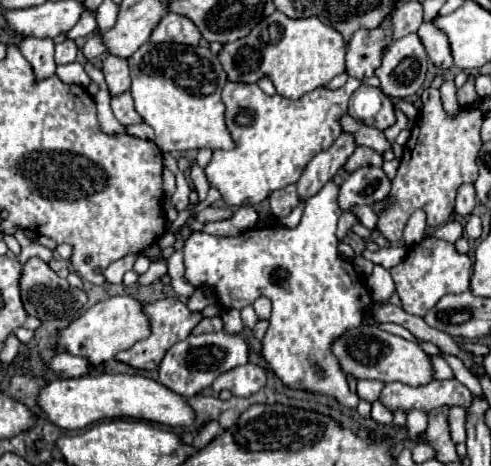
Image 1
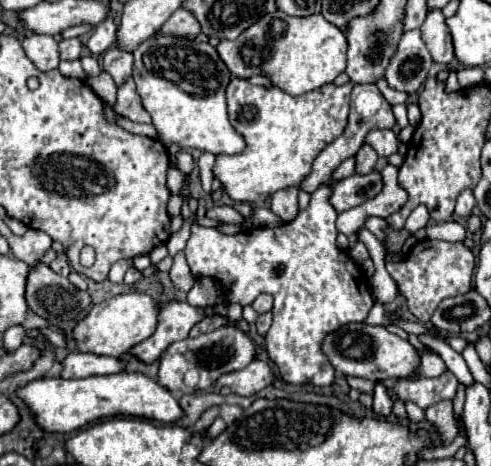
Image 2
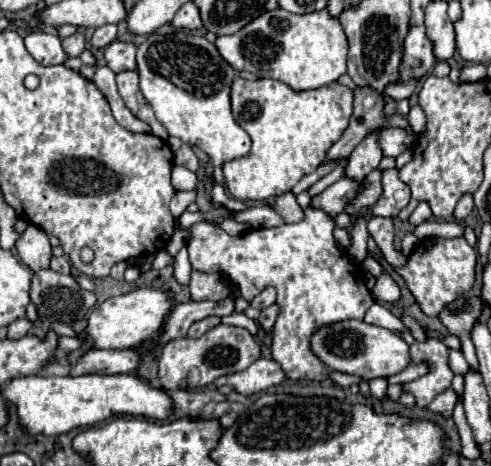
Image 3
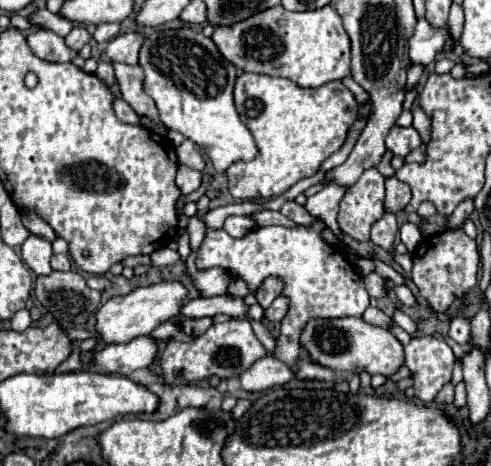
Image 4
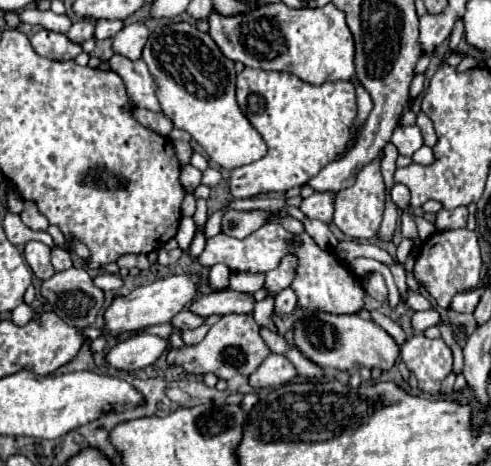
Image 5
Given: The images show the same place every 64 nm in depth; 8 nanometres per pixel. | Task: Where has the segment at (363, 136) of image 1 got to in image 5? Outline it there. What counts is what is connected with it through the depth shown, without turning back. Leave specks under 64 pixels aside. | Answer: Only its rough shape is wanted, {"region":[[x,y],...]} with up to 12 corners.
{"region":[[398,126],[390,142],[402,156],[424,146],[420,128]]}

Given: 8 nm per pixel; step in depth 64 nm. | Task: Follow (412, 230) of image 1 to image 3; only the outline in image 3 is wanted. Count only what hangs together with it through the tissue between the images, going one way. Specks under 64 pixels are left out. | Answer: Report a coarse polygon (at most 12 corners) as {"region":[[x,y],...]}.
{"region":[[426,202],[412,212],[410,224],[420,222],[432,218],[432,210]]}

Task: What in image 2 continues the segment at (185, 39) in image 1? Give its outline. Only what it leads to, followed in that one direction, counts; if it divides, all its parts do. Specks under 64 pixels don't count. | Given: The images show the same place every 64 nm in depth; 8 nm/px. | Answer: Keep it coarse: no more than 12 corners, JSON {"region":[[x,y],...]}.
{"region":[[178,8],[160,34],[196,38],[200,24],[192,12]]}

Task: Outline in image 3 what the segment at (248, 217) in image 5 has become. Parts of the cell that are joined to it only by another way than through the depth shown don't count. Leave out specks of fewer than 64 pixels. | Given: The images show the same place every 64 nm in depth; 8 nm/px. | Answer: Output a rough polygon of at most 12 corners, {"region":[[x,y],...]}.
{"region":[[228,218],[220,224],[230,236],[250,230],[250,224]]}

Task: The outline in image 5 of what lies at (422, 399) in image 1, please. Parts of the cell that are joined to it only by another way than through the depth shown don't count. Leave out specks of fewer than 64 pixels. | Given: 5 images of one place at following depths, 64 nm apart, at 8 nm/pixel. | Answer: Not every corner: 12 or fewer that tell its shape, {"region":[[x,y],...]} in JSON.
{"region":[[414,334],[400,358],[426,392],[438,392],[452,370],[442,338]]}

